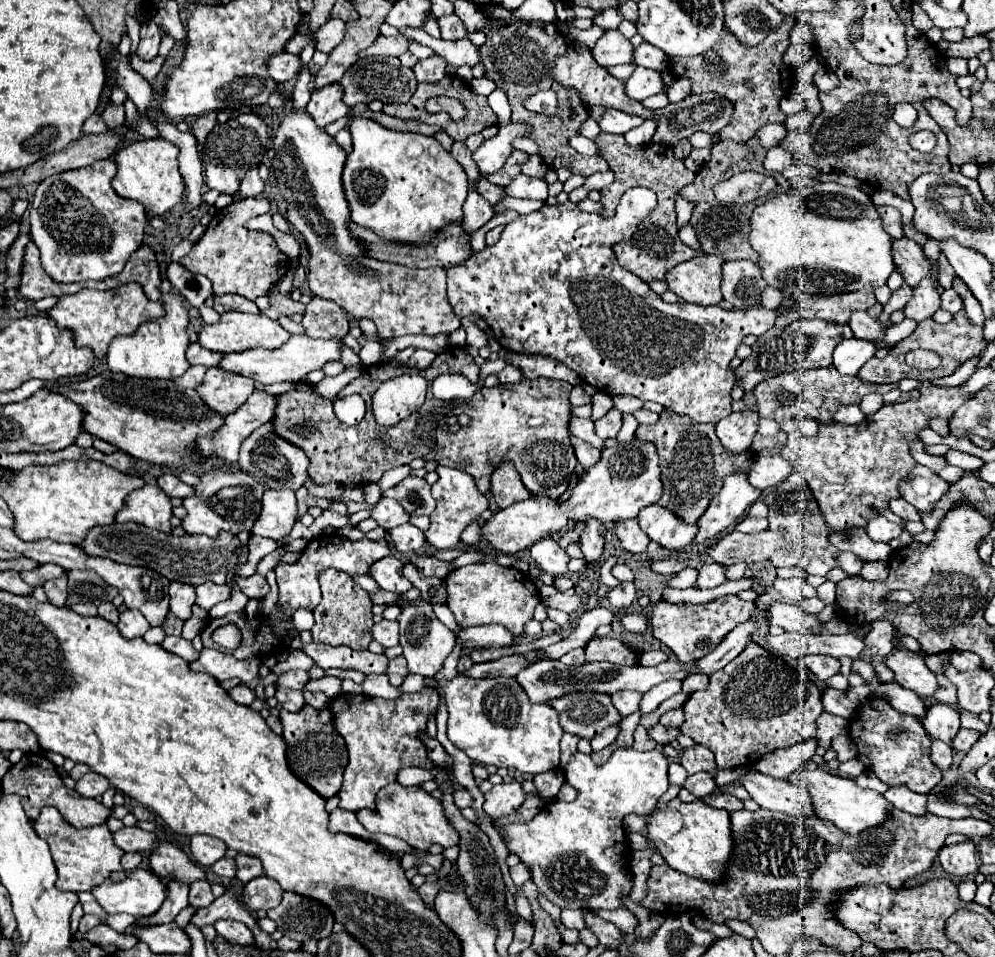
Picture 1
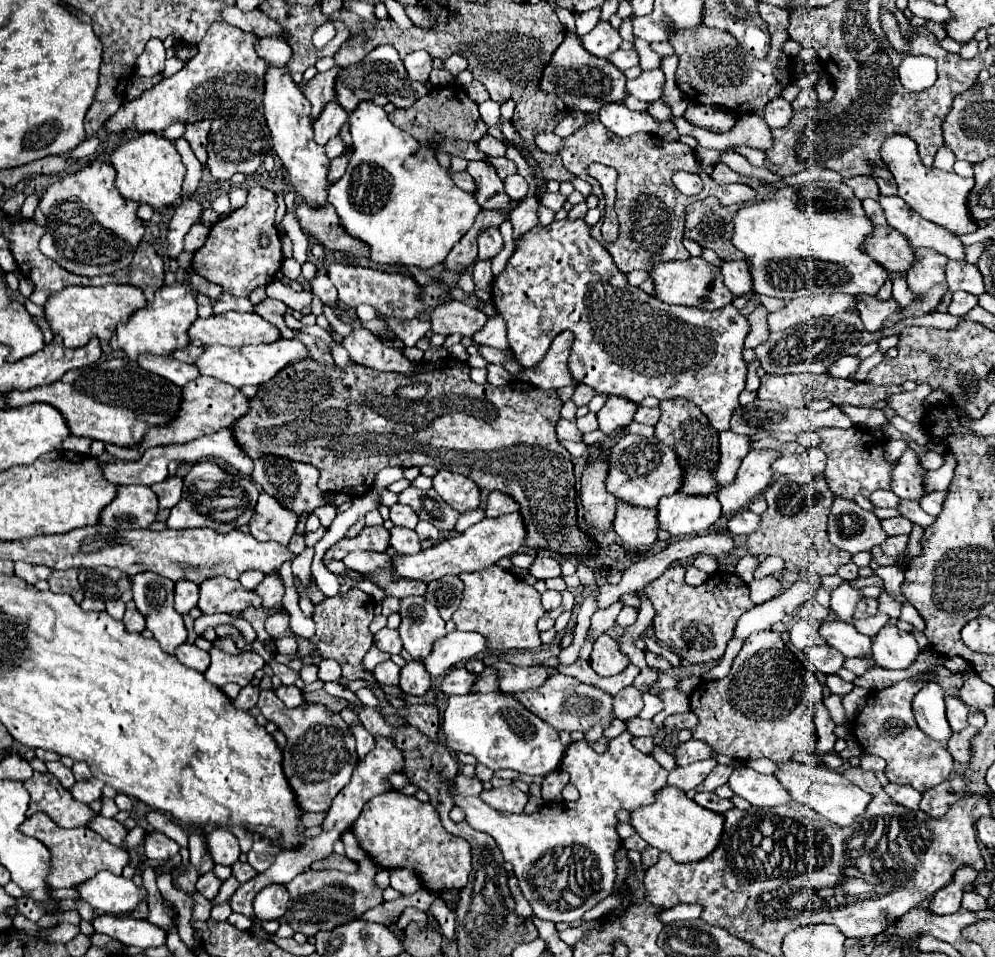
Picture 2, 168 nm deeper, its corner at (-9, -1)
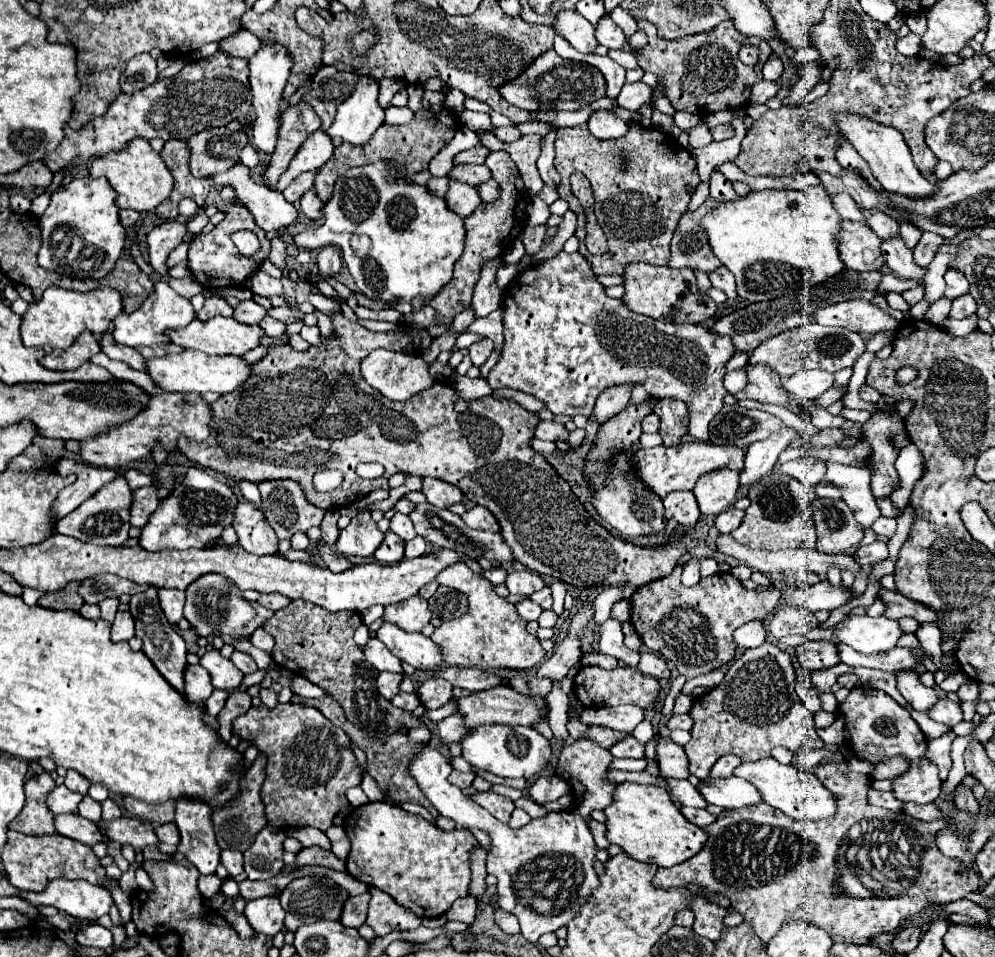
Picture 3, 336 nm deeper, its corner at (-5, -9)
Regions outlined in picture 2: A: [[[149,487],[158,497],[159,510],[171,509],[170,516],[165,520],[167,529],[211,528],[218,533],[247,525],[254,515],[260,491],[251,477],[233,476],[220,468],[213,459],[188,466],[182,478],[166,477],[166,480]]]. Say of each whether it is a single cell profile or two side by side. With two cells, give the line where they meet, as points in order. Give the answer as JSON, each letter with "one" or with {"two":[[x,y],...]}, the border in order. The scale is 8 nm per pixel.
{"A":{"two":[[182,478],[181,498],[171,509]]}}

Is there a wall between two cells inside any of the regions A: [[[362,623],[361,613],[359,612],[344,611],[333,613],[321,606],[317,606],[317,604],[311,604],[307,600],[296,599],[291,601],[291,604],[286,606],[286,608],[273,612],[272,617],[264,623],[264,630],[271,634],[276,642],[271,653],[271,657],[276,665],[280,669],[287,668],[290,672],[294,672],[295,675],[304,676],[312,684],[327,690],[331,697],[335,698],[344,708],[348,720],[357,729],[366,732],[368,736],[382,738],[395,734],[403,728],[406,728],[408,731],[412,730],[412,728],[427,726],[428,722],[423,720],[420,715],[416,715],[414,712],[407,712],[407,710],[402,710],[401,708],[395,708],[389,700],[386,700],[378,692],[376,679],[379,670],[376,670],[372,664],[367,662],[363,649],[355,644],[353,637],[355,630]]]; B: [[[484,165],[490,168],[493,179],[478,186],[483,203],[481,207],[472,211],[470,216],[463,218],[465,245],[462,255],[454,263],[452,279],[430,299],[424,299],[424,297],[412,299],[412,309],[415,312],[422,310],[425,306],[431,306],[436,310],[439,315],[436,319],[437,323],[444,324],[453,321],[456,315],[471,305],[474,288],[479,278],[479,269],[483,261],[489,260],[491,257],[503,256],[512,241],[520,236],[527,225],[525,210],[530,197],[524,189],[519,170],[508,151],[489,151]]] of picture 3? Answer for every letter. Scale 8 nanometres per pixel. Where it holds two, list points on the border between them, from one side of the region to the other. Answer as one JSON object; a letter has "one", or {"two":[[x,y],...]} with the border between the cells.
{"A":"one","B":{"two":[[493,179],[500,185],[499,197],[495,201],[483,203]]}}

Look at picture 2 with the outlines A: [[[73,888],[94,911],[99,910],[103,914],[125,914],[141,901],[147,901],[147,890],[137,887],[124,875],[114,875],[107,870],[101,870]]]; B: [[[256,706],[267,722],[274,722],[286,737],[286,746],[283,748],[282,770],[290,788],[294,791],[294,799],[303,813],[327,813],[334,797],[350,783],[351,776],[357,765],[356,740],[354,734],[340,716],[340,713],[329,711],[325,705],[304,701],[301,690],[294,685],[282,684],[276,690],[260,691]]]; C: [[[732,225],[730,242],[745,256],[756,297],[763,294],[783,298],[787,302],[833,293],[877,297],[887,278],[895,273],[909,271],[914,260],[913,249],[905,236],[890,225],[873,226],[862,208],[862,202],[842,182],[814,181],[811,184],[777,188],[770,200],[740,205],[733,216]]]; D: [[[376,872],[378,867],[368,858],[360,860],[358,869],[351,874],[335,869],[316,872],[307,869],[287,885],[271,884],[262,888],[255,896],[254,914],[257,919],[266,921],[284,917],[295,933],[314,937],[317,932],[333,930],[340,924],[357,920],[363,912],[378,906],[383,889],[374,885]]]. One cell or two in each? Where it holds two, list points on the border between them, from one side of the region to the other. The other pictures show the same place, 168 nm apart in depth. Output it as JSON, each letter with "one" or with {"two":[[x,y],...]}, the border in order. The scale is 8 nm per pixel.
{"A":"one","B":{"two":[[274,690],[273,693],[286,706],[293,707],[304,701]]},"C":{"two":[[874,226],[860,245],[860,248],[891,274]]},"D":{"two":[[286,885],[288,902],[283,916]]}}

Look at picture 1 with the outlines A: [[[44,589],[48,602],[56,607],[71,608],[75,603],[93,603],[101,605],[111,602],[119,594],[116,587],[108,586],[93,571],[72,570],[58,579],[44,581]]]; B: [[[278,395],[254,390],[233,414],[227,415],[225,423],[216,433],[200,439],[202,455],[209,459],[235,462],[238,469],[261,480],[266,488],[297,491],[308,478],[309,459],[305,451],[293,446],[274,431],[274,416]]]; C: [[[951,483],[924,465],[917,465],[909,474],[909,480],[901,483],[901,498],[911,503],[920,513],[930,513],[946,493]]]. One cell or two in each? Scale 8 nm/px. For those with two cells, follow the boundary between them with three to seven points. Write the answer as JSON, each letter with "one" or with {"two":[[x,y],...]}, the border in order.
{"A":{"two":[[66,573],[67,589],[66,605]]},"B":{"two":[[273,420],[263,422],[240,443],[236,462]]},"C":"one"}

